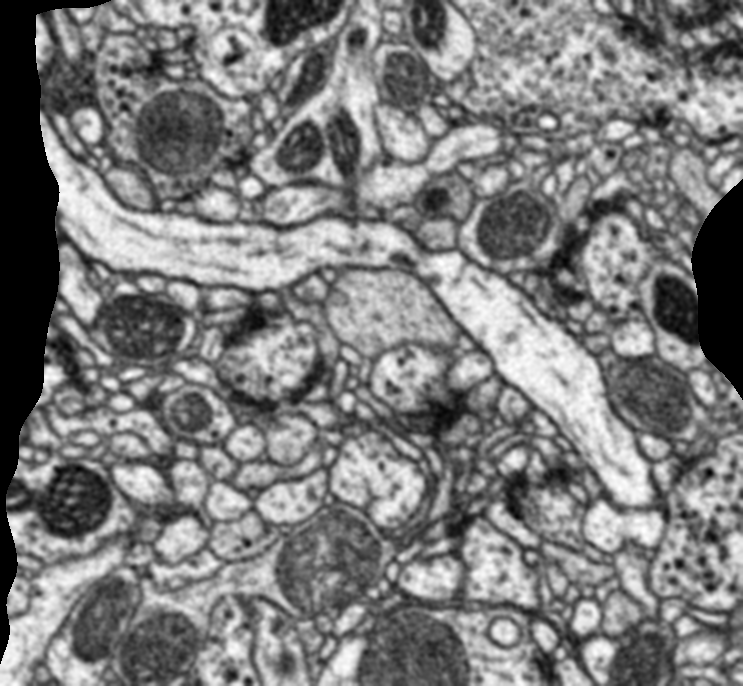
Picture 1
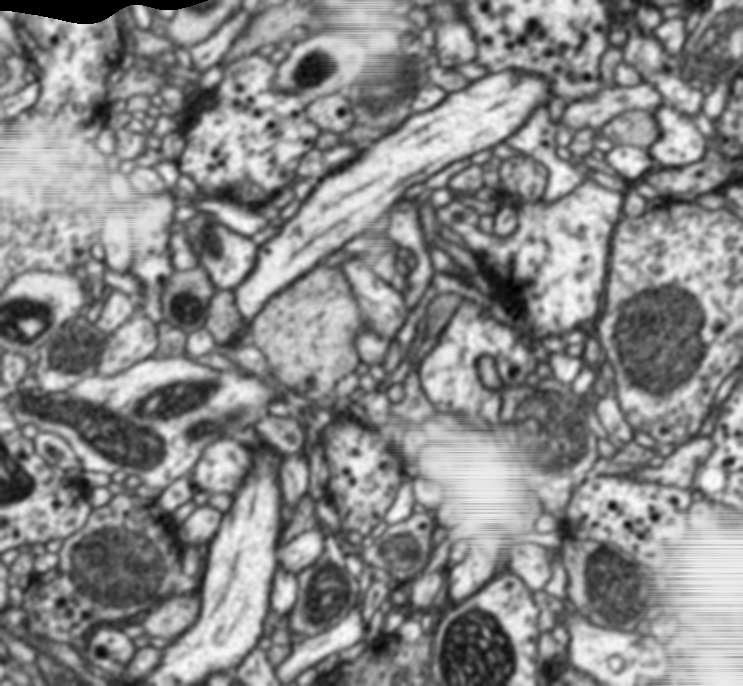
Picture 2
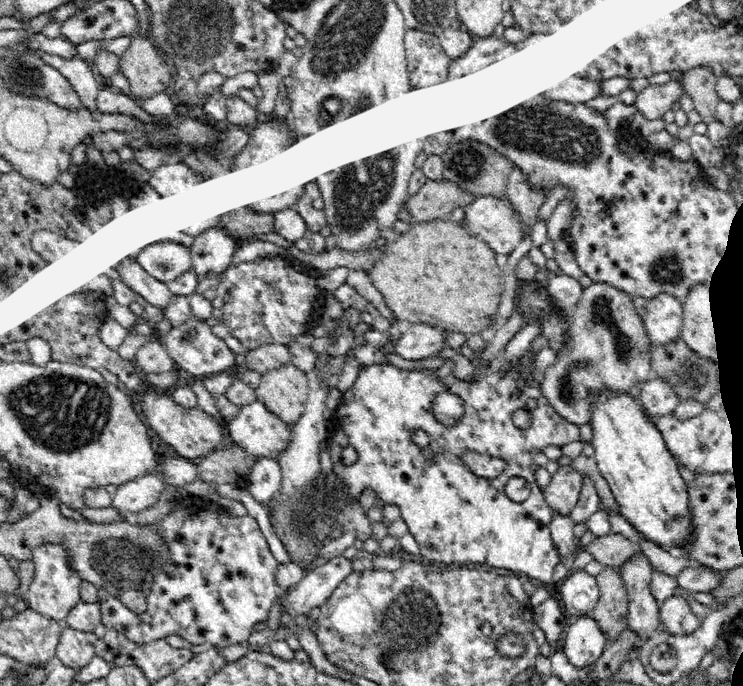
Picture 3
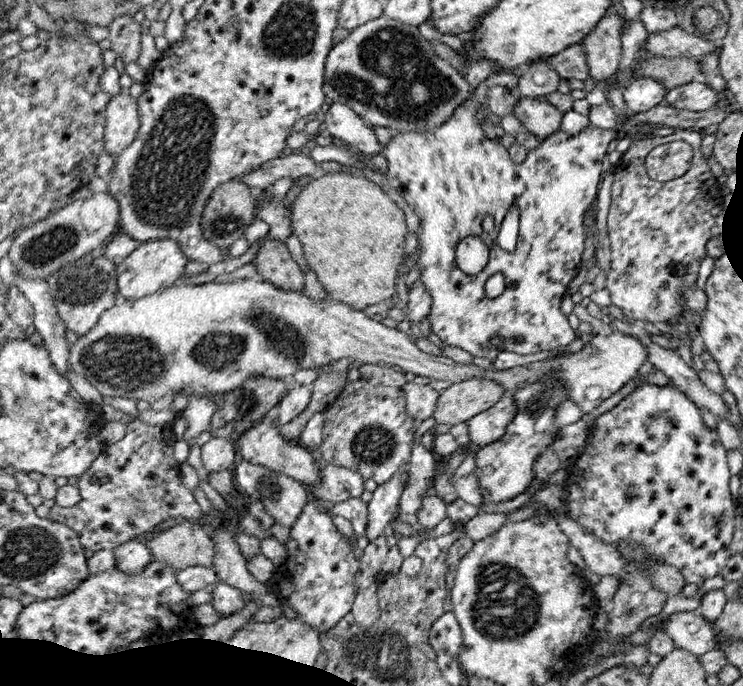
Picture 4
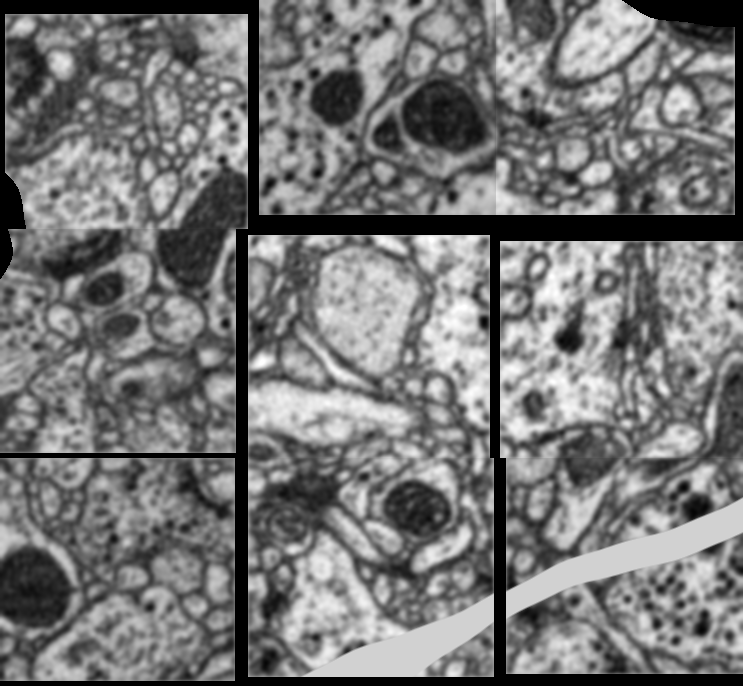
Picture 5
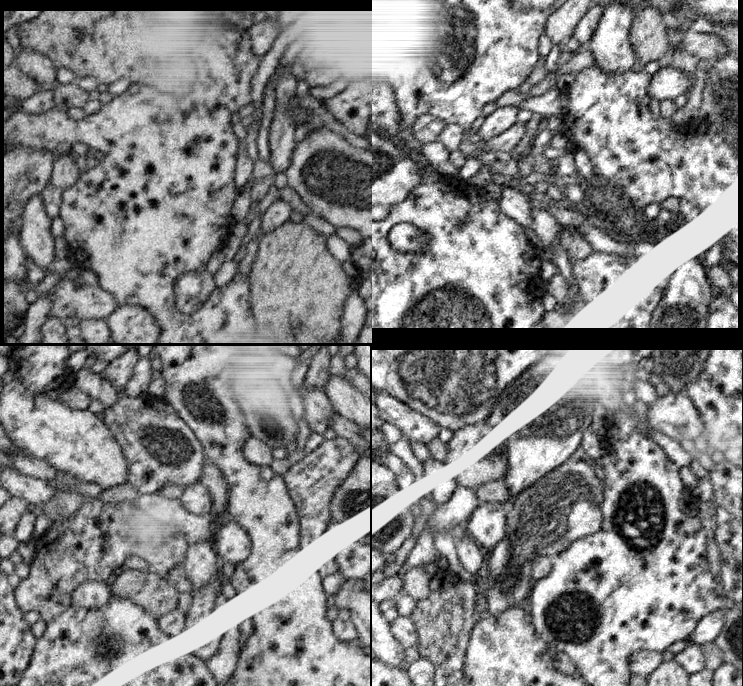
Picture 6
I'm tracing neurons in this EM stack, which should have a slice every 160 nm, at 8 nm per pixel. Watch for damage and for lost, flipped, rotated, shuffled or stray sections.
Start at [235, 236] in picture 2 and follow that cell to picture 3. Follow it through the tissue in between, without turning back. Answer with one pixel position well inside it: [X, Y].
[491, 220]

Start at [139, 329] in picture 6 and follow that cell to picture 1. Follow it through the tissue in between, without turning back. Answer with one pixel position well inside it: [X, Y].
[401, 136]

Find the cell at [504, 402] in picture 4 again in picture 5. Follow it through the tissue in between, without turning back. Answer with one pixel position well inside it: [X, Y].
[541, 500]

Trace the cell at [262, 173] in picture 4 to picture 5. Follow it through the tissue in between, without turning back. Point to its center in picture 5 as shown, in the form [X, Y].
[326, 239]

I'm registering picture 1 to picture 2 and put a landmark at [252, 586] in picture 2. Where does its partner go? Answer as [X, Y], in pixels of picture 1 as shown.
[163, 255]

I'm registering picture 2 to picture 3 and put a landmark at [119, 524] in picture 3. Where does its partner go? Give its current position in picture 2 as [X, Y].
[575, 601]

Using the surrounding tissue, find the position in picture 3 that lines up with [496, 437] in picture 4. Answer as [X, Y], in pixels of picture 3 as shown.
[234, 427]

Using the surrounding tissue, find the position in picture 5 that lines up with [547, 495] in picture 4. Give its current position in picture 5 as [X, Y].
[606, 592]

